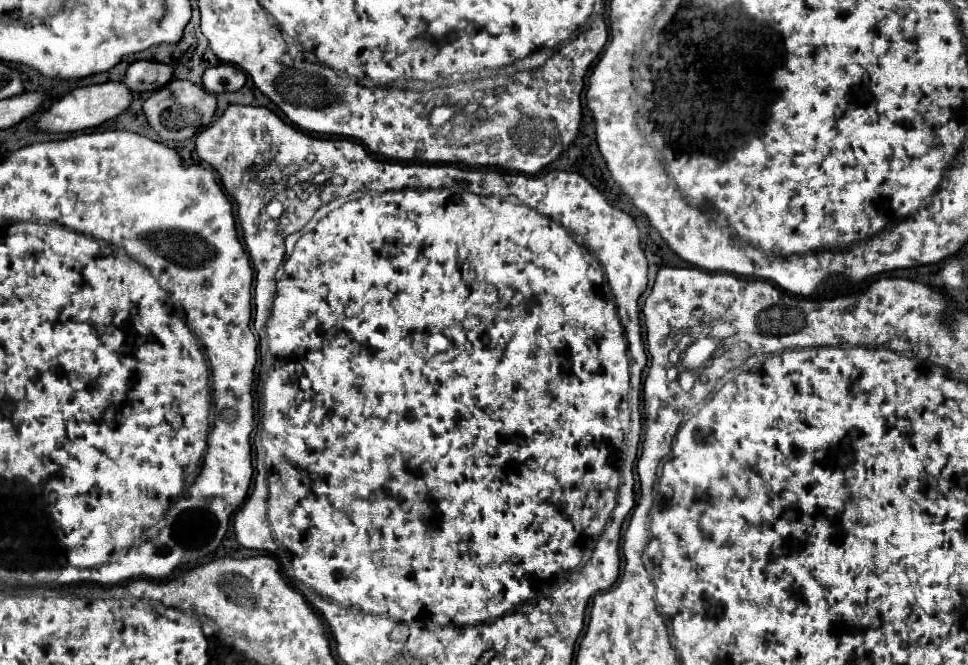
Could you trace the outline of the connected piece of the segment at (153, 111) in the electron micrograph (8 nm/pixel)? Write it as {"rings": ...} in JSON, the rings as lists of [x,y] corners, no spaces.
{"rings":[[[171,80],[163,88],[155,90],[151,98],[143,102],[143,112],[149,120],[149,126],[163,138],[163,140],[187,140],[193,138],[201,128],[209,126],[217,110],[217,100],[213,94],[205,92],[203,88],[195,86],[189,80]]]}

